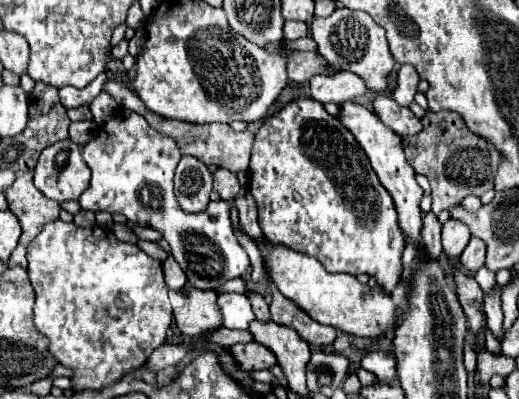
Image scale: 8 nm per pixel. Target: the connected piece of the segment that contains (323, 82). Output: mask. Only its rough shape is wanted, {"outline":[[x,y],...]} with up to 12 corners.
{"outline":[[337,70],[311,78],[311,96],[321,104],[367,94],[355,72]]}

